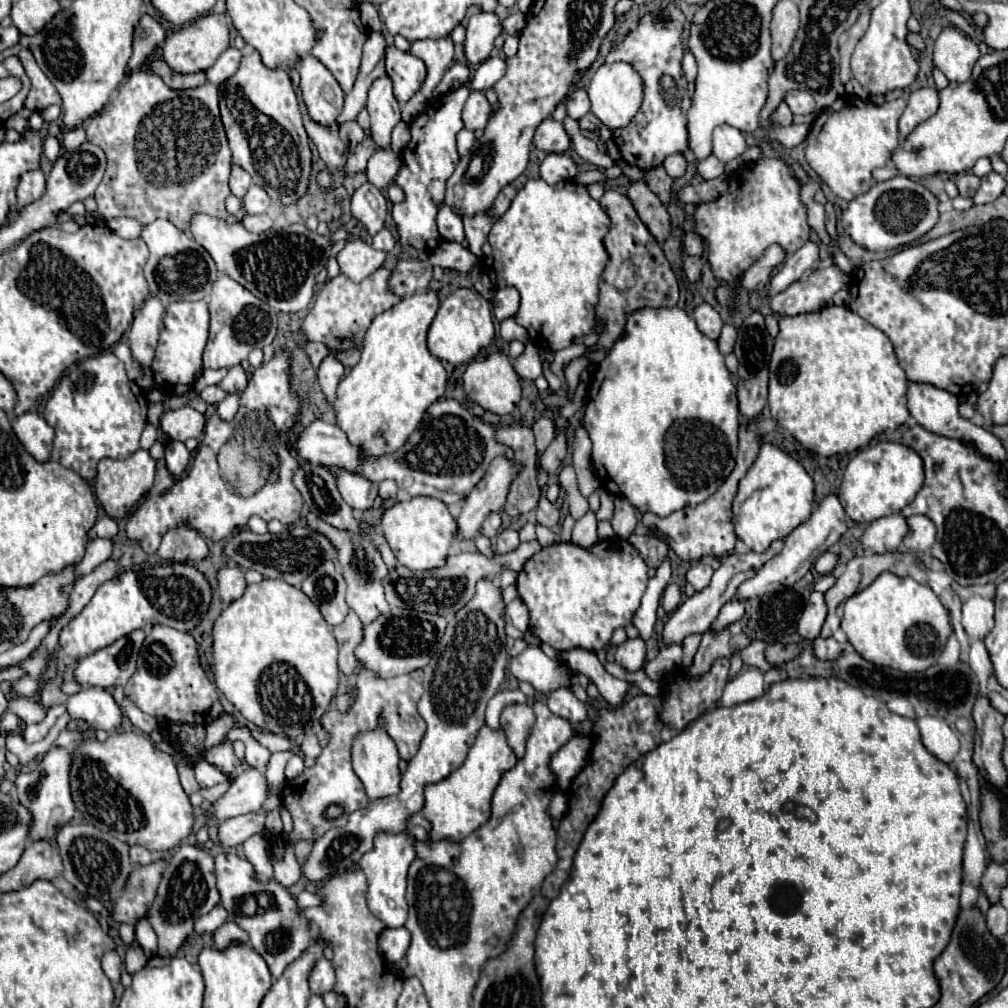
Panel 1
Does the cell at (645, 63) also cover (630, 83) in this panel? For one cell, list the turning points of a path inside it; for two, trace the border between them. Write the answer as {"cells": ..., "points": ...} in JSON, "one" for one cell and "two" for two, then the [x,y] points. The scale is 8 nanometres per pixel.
{"cells":"two","points":[[611,63],[615,63],[618,61],[631,63],[636,68],[636,71],[638,71],[639,76],[642,76],[645,87],[644,98],[640,109]]}

